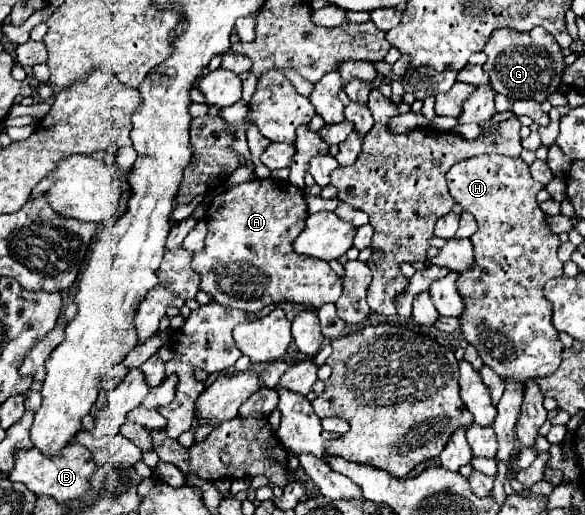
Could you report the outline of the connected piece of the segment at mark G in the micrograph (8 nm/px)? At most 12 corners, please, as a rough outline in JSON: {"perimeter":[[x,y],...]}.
{"perimeter":[[543,27],[497,29],[483,51],[493,89],[543,103],[563,53]]}

